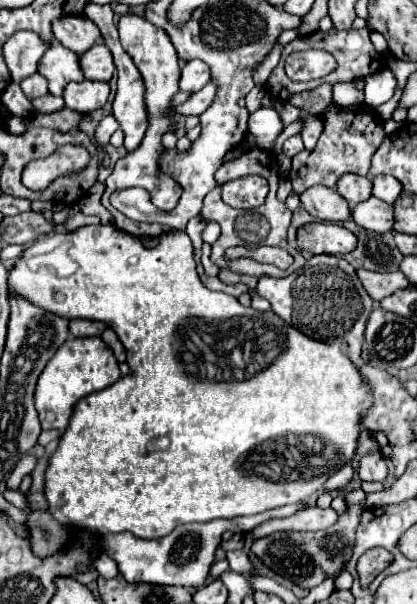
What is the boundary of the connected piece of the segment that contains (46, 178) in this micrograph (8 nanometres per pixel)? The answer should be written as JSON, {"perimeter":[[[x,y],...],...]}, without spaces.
{"perimeter":[[[67,144],[50,154],[50,158],[30,162],[24,168],[22,182],[30,190],[46,190],[56,178],[84,170],[89,161],[90,154],[85,147]]]}

